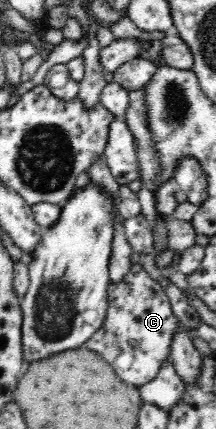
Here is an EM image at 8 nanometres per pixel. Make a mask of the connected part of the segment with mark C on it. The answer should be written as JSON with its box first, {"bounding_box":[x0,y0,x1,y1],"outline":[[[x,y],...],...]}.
{"bounding_box":[84,264,198,388],"outline":[[[136,264],[118,283],[108,287],[108,309],[103,325],[84,347],[107,361],[126,384],[140,388],[158,377],[162,365],[171,359],[175,336],[183,332],[192,341],[198,337],[194,328],[178,320],[163,285],[156,282],[142,265]]]}

